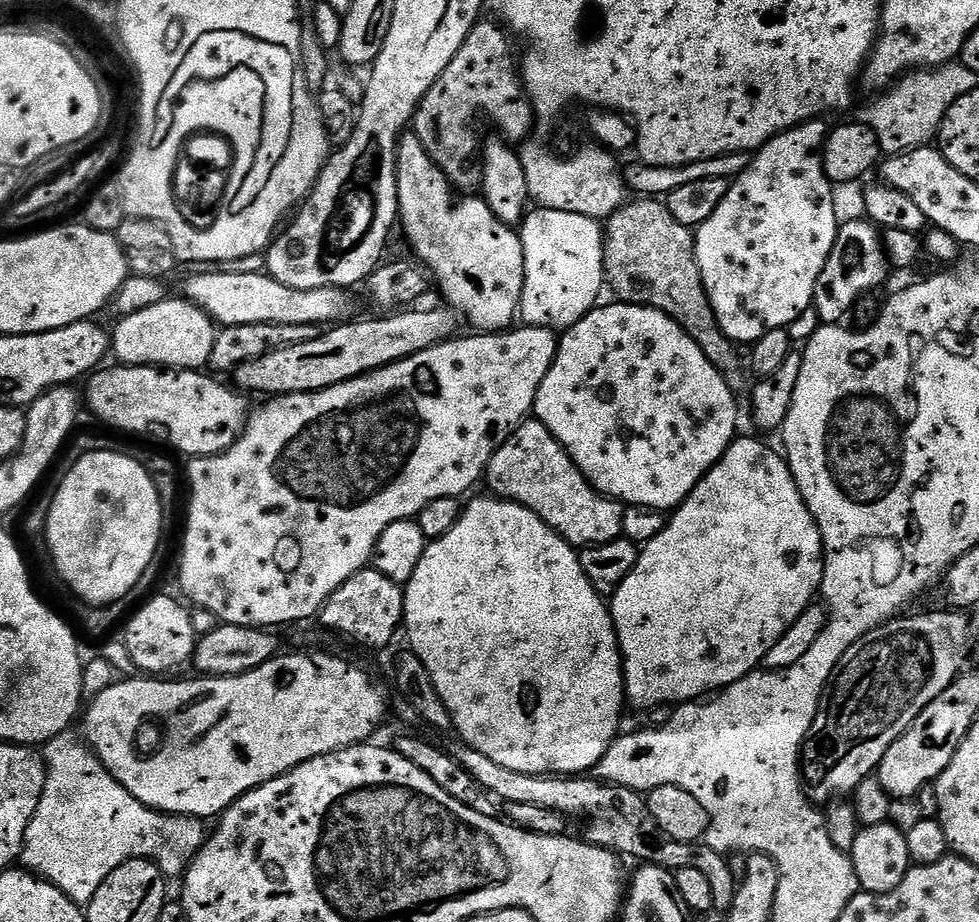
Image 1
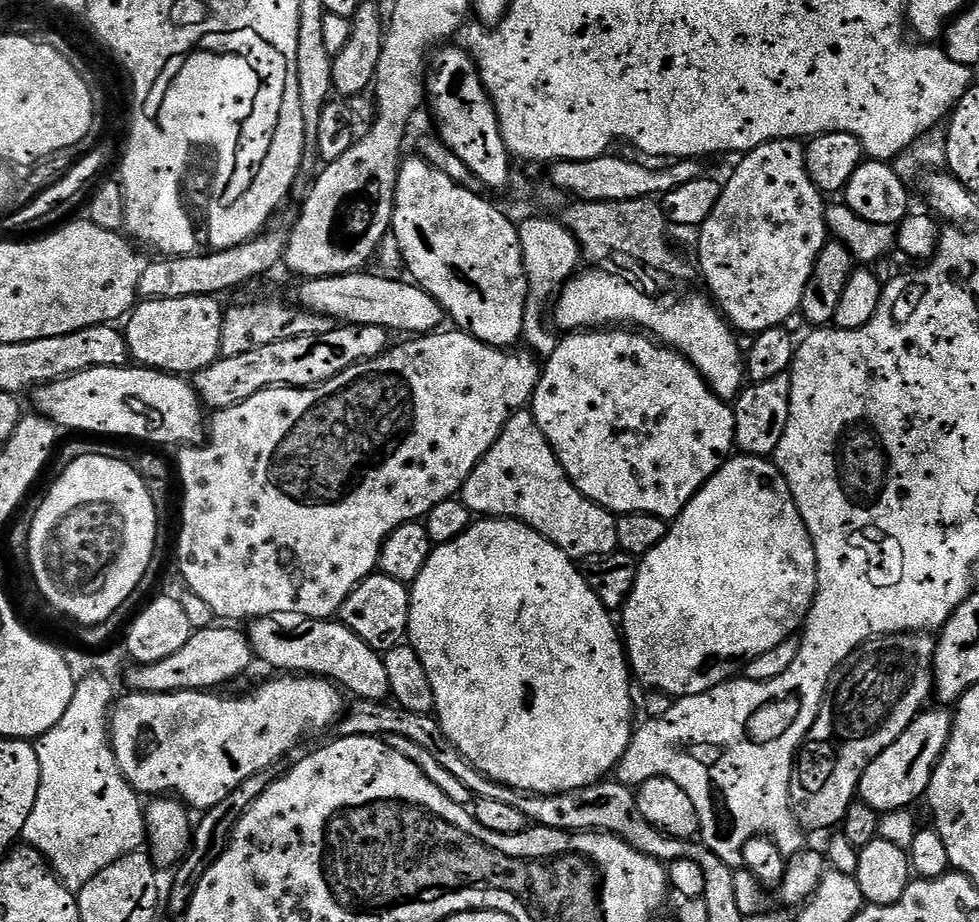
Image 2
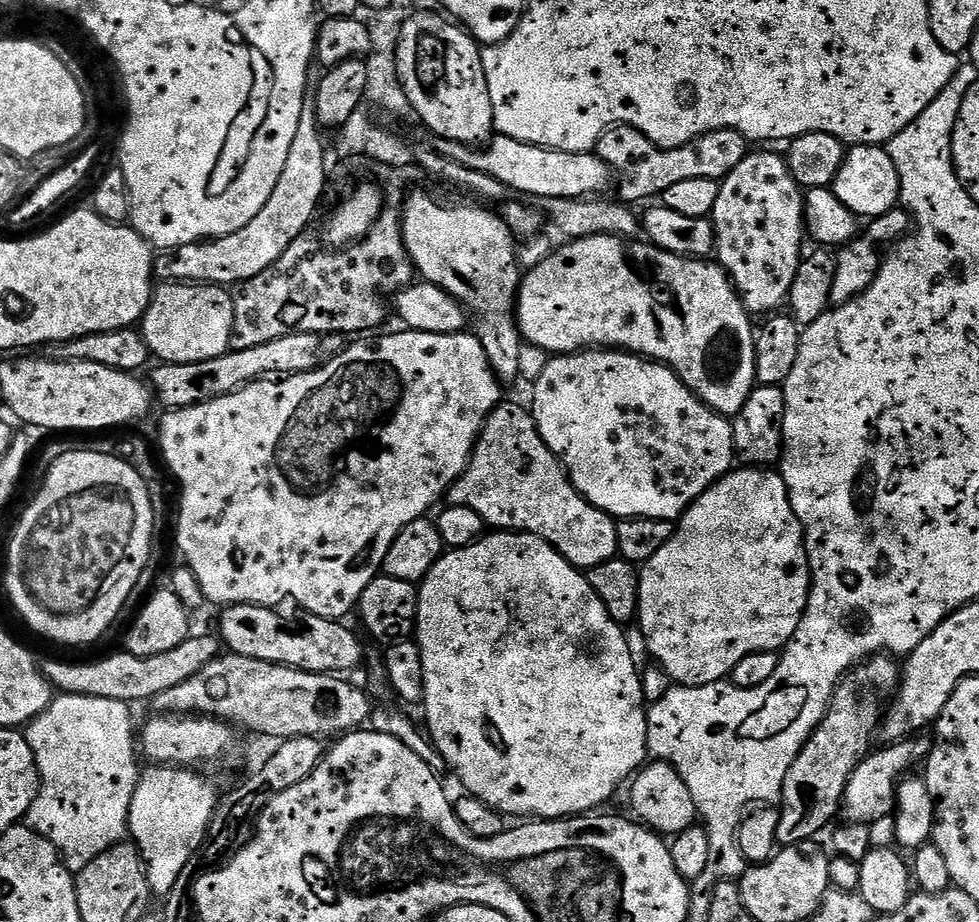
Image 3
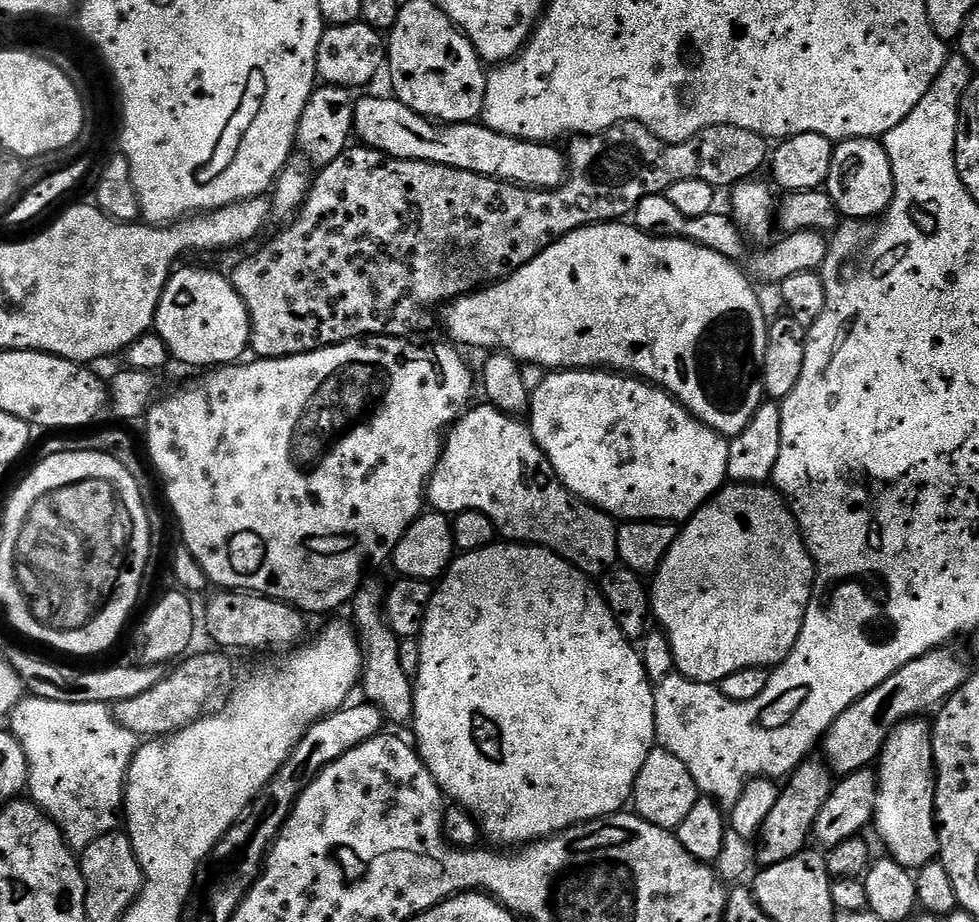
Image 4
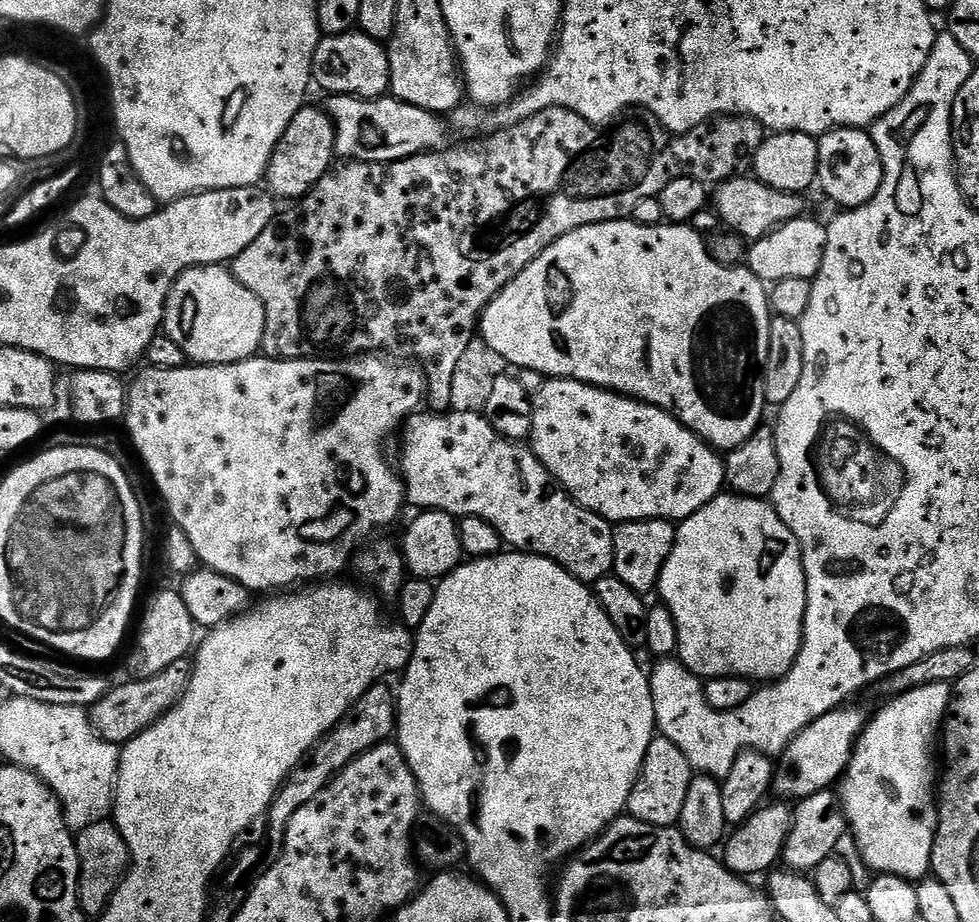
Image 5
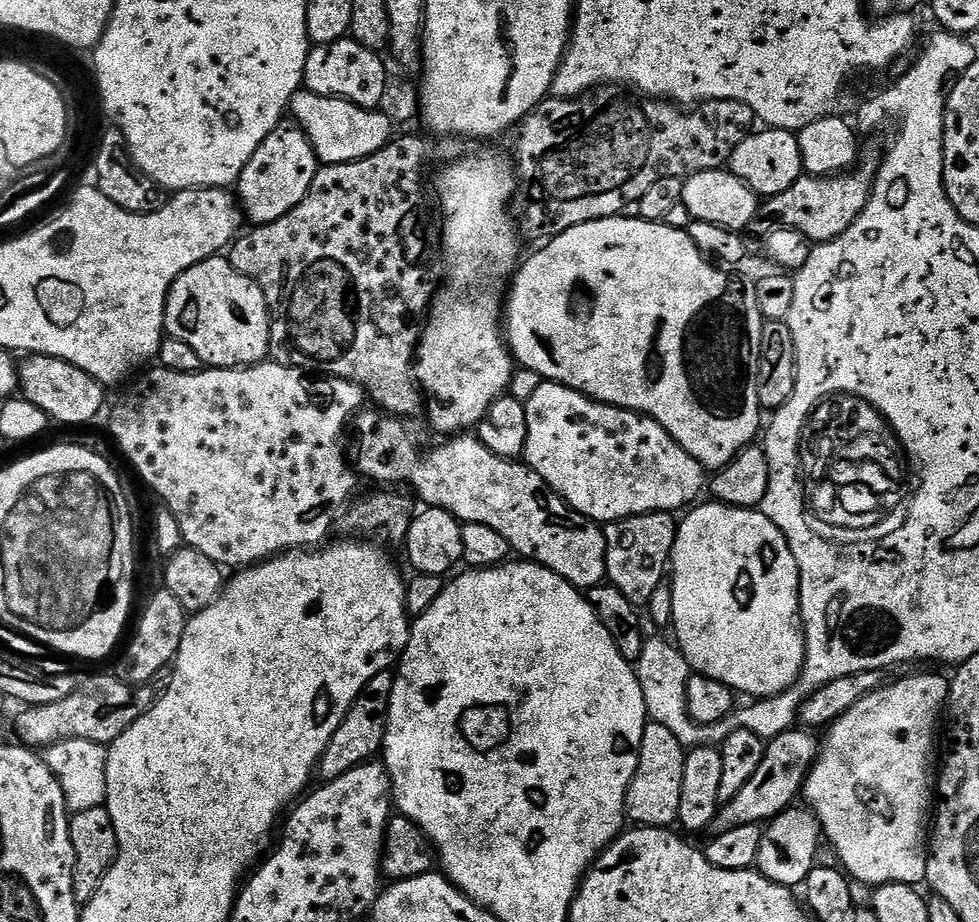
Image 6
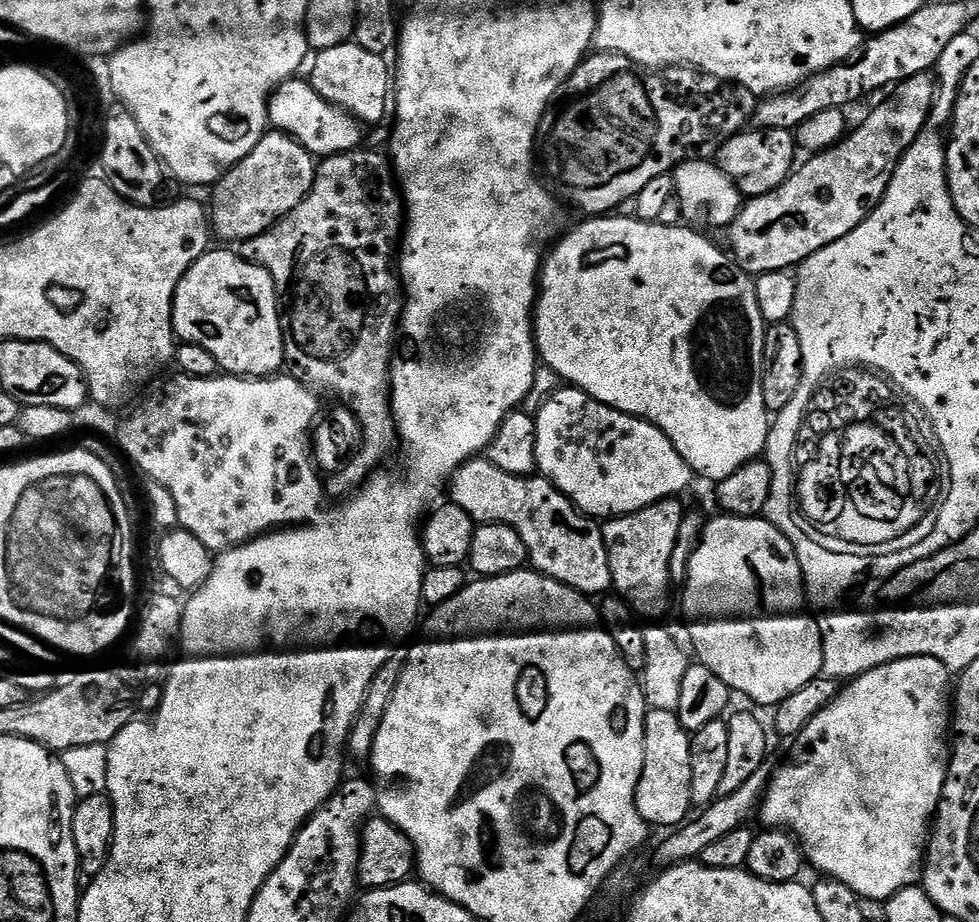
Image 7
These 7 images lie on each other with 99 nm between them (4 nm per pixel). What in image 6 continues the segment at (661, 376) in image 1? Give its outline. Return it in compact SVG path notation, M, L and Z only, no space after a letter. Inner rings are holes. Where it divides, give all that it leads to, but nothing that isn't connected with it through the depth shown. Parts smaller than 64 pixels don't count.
M541 382L534 390L534 398L524 405L528 419L528 441L522 457L558 495L576 512L607 526L614 520L631 516L645 516L651 512L676 514L679 508L687 509L701 499L700 491L706 488L706 469L699 464L662 425L649 416L601 404L590 396L583 396L564 384Z

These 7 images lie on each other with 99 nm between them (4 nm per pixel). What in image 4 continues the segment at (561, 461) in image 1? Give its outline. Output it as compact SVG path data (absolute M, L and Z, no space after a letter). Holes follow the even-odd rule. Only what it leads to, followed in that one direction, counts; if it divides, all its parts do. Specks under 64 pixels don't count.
M480 402L477 408L475 408L475 406L469 407L467 411L461 415L460 419L448 429L444 438L444 447L440 453L440 460L437 462L431 478L428 479L426 500L430 505L431 511L443 512L445 514L481 512L482 514L486 514L486 518L490 518L490 522L494 522L497 533L499 533L505 541L538 544L542 548L549 548L552 552L558 553L563 560L567 560L569 564L573 564L575 568L580 569L581 573L593 574L592 572L600 571L600 573L603 573L609 566L615 565L618 560L616 554L617 525L614 523L613 517L609 516L606 512L601 512L599 508L593 508L591 504L585 504L584 501L572 495L571 490L565 488L562 481L556 479L556 472L550 466L546 454L536 444L536 440L532 436L531 427L529 427L525 421L523 424L522 421L523 419L507 416L505 412L498 410L487 402Z

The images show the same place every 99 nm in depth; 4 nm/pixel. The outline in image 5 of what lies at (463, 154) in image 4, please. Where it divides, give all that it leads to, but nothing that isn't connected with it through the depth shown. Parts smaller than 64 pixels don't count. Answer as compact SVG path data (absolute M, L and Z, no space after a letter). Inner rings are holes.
M385 94L378 100L329 95L327 100L326 111L336 128L336 156L345 161L389 164L416 156L419 152L435 152L449 143L449 125L444 125L437 113L410 106L391 95Z

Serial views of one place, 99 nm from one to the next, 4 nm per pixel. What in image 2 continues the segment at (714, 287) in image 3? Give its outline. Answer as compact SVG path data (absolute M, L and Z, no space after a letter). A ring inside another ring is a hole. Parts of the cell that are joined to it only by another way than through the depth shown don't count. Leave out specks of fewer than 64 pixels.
M581 271L579 274L572 277L563 288L560 289L558 295L554 300L554 312L556 308L556 320L554 316L554 324L557 329L568 328L564 330L600 330L605 326L635 326L637 329L643 330L645 333L651 334L657 341L663 342L667 347L675 348L681 356L685 356L688 361L695 366L700 372L700 376L706 383L712 388L712 393L715 396L720 397L722 400L727 400L729 402L735 401L736 397L740 395L742 389L746 384L746 356L742 351L742 344L740 344L736 339L738 339L737 333L734 331L731 324L728 323L723 312L720 311L719 307L707 295L699 296L698 293L692 292L689 296L684 296L681 300L655 300L652 296L647 296L640 288L635 288L628 280L623 280L620 276L615 276L612 272L584 272Z

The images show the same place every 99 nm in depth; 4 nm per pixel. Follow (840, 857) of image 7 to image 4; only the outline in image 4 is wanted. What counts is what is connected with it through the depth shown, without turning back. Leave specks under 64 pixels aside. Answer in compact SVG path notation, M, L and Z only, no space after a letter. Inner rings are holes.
M917 718L895 728L878 757L874 832L885 843L887 855L909 870L933 863L940 850L936 826L936 763L932 761L932 734L926 721Z

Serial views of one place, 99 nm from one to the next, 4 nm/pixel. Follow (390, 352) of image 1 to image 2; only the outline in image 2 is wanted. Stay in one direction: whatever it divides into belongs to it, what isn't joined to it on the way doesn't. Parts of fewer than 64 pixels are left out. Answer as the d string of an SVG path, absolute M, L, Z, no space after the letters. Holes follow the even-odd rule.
M365 324L332 326L327 332L299 336L282 342L270 342L270 346L262 346L246 354L220 356L210 366L195 372L194 387L201 401L212 410L241 404L246 402L246 398L267 388L312 388L342 374L342 370L350 366L378 358L388 351L390 347L388 339L390 333L382 326Z

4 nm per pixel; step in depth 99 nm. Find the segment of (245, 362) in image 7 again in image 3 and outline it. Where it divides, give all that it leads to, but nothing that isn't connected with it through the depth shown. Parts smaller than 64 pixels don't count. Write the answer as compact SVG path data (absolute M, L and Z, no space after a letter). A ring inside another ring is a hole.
M161 283L152 293L152 301L142 321L142 335L148 349L157 361L166 364L182 362L206 362L206 358L218 358L232 348L232 327L234 326L234 306L229 289L214 284Z

